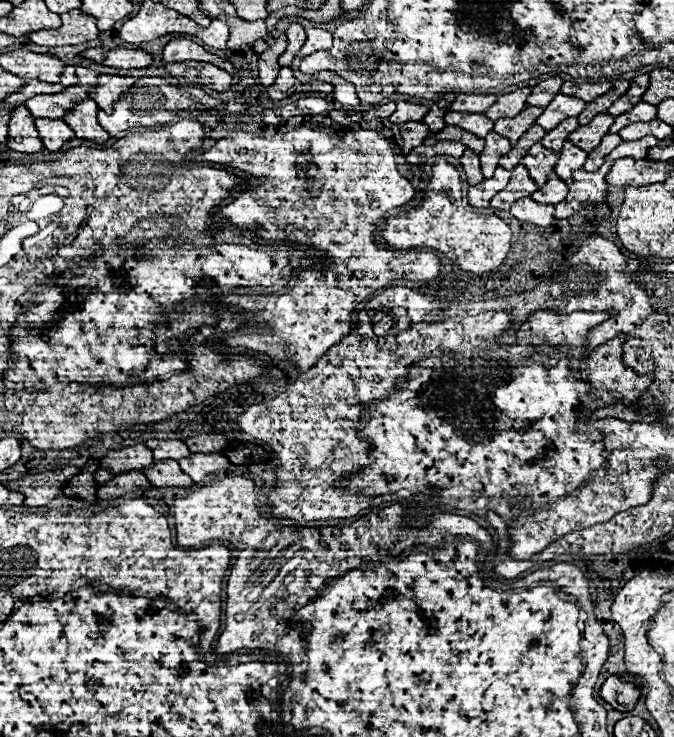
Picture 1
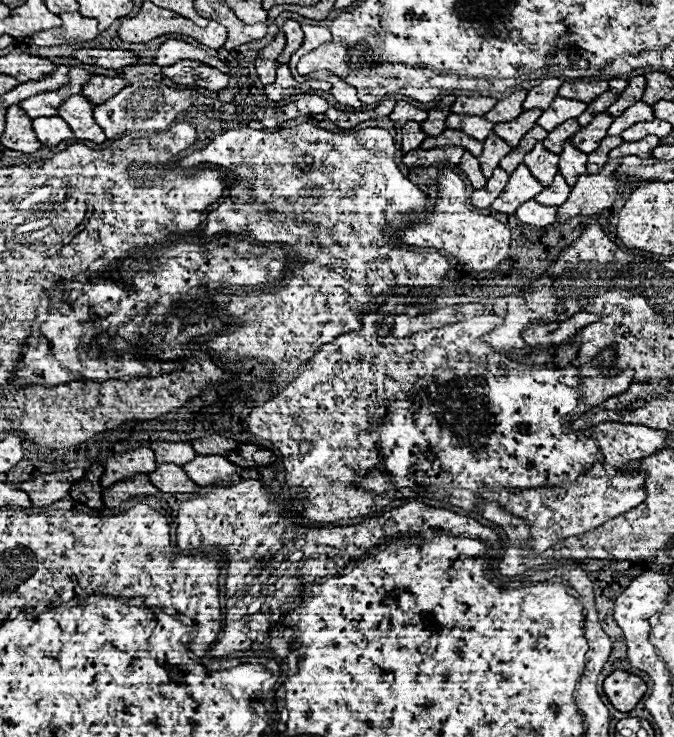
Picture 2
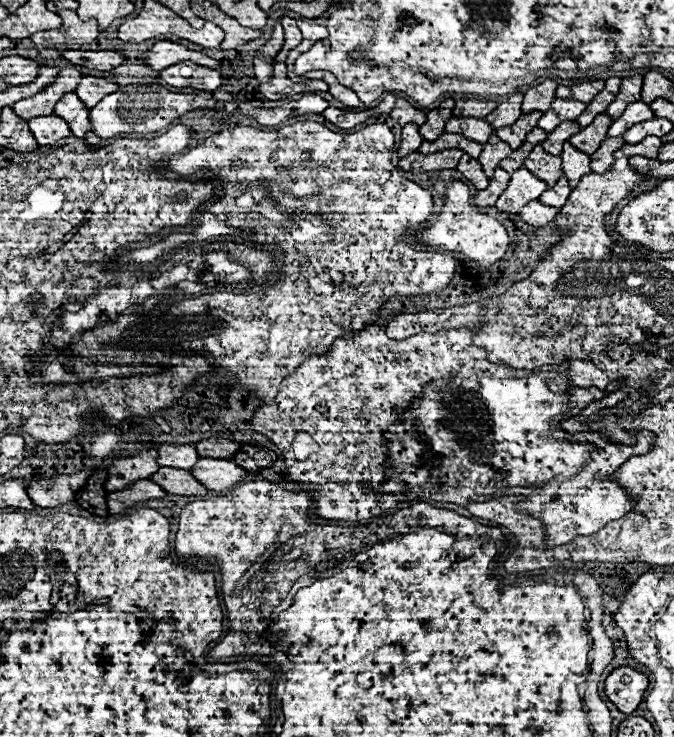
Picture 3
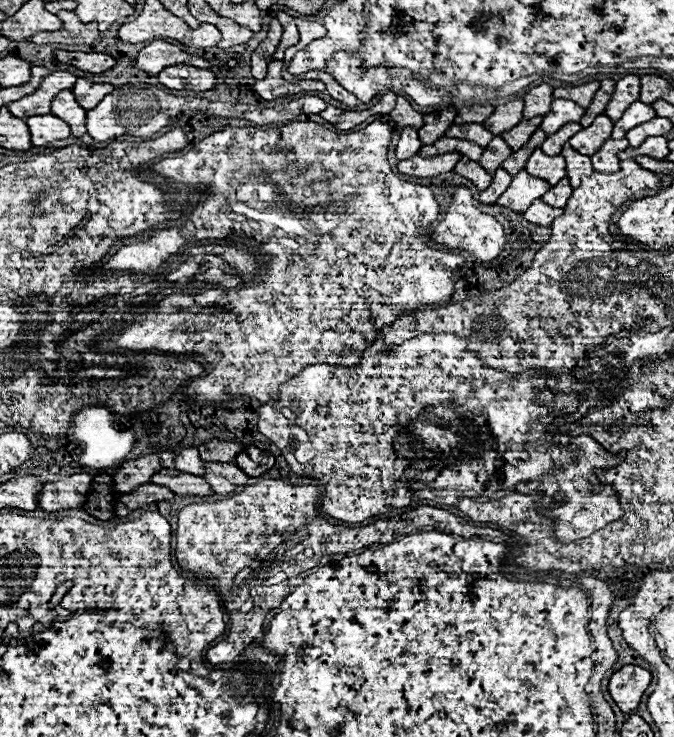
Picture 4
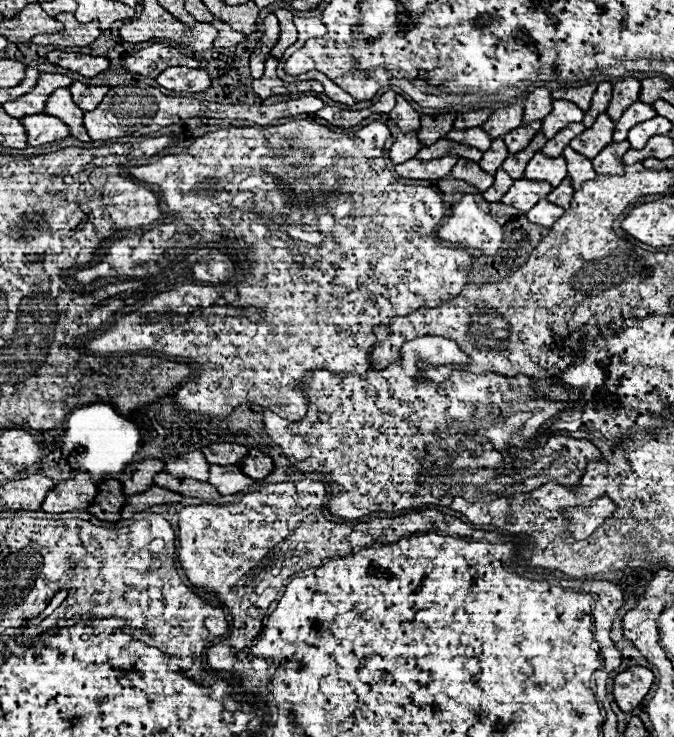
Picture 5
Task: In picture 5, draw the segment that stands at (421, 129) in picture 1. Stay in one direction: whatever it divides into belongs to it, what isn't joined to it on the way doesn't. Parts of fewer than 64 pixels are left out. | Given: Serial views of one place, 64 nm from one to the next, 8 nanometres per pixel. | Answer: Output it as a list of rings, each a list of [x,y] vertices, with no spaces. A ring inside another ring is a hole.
[[[406,132],[406,134],[398,134],[394,146],[390,148],[390,158],[394,164],[402,164],[410,158],[414,158],[418,154],[418,150],[422,148],[416,132]]]

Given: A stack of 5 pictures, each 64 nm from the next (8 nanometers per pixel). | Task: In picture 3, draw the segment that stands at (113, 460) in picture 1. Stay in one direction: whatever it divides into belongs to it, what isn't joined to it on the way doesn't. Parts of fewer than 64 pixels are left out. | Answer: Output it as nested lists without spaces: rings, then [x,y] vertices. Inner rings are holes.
[[[144,450],[136,456],[118,458],[108,468],[108,478],[104,482],[106,490],[118,490],[134,484],[134,480],[150,478],[154,472],[158,472],[158,454],[156,450]]]

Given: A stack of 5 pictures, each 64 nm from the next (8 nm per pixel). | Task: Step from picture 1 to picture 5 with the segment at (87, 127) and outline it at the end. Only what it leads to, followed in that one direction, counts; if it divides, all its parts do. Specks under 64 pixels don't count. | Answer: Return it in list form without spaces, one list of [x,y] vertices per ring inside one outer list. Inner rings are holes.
[[[58,88],[46,104],[46,114],[58,116],[64,124],[68,124],[70,134],[82,142],[90,142],[86,128],[82,128],[82,110],[72,102],[72,94],[68,88]]]

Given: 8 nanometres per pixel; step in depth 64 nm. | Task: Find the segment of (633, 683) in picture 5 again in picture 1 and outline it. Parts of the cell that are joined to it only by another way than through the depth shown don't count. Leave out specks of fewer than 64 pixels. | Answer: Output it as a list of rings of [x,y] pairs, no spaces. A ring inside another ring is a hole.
[[[610,676],[602,684],[602,688],[600,688],[600,696],[614,710],[618,710],[618,712],[630,712],[636,706],[636,700],[640,698],[640,690],[634,684],[620,680],[618,676]]]

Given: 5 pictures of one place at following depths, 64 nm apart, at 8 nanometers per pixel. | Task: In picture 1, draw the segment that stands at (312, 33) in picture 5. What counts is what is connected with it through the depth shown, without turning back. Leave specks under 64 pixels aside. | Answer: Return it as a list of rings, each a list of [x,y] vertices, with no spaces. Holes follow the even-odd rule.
[[[306,28],[306,34],[308,34],[308,40],[302,46],[302,50],[300,50],[302,54],[298,54],[298,60],[302,60],[302,56],[314,54],[316,50],[322,50],[322,48],[330,48],[332,46],[332,34],[328,30]]]

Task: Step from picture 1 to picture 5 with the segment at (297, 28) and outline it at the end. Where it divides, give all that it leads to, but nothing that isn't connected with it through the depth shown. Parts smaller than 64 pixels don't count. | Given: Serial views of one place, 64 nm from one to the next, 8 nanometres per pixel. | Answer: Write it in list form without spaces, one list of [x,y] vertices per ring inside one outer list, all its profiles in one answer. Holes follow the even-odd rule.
[[[280,8],[280,10],[276,10],[274,14],[276,14],[278,20],[280,20],[280,38],[278,38],[276,46],[272,48],[270,56],[274,56],[274,58],[280,60],[282,54],[284,54],[284,50],[296,42],[296,26],[294,26],[294,22],[292,22],[290,10]]]

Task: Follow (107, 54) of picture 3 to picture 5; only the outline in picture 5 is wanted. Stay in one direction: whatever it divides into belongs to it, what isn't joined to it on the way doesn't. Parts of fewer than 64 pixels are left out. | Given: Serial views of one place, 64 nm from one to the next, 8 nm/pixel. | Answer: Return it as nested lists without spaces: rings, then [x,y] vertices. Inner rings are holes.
[[[52,50],[46,56],[52,64],[62,66],[62,68],[70,68],[82,76],[96,76],[100,72],[104,72],[110,66],[110,60],[104,56],[90,56],[90,54],[76,54],[76,52],[62,52],[62,50]]]

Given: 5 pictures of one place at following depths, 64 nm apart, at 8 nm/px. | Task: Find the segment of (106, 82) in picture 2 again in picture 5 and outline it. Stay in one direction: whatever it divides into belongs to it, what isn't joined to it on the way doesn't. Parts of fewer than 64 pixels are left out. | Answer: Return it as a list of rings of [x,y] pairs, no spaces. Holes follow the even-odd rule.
[[[74,82],[70,86],[70,92],[72,92],[72,98],[74,102],[84,110],[94,110],[102,98],[106,96],[106,92],[110,92],[110,86],[86,86],[82,82]]]

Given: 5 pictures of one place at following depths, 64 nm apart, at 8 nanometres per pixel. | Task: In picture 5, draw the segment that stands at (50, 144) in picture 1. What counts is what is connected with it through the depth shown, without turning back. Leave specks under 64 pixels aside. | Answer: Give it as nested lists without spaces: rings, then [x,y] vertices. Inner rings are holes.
[[[32,114],[32,116],[24,116],[20,120],[26,126],[30,146],[50,144],[50,142],[56,142],[56,140],[70,136],[70,130],[66,128],[66,124],[62,124],[62,120],[58,120],[56,116]]]

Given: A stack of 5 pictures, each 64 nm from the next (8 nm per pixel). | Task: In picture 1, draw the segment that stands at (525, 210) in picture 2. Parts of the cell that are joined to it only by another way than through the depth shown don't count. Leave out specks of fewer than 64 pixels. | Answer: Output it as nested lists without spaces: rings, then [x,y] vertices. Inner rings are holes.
[[[530,198],[518,200],[510,208],[510,214],[514,218],[518,218],[520,222],[528,222],[528,224],[536,224],[536,226],[550,226],[554,222],[554,206],[538,204]]]

